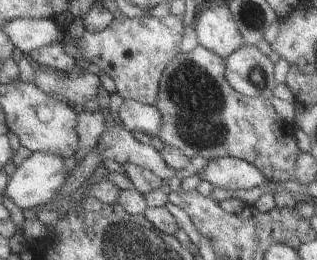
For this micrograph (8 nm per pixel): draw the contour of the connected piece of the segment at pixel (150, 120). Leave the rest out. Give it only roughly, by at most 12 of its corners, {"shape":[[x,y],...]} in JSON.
{"shape":[[123,99],[112,116],[132,133],[156,136],[163,123],[156,105]]}

